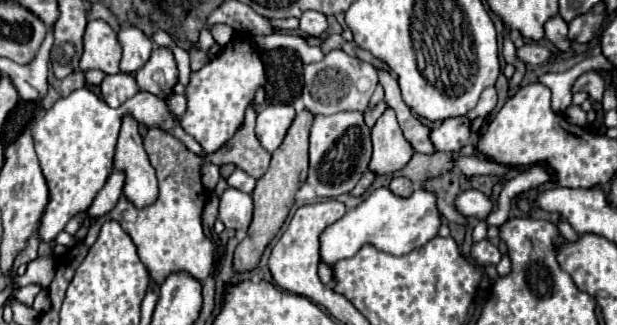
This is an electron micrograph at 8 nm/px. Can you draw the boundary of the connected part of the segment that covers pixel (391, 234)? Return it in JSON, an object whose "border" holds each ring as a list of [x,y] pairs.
{"border":[[[380,187],[372,191],[358,207],[350,209],[342,219],[328,225],[320,233],[320,261],[334,267],[338,261],[354,257],[366,243],[390,255],[406,255],[412,249],[426,245],[438,233],[438,227],[440,213],[434,205],[434,193],[416,189],[410,197],[402,199],[390,193],[390,189]]]}

